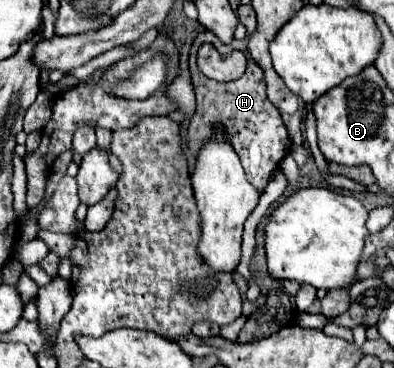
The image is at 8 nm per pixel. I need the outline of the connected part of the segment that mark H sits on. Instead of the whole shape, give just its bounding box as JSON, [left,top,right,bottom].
[187,44,291,192]

